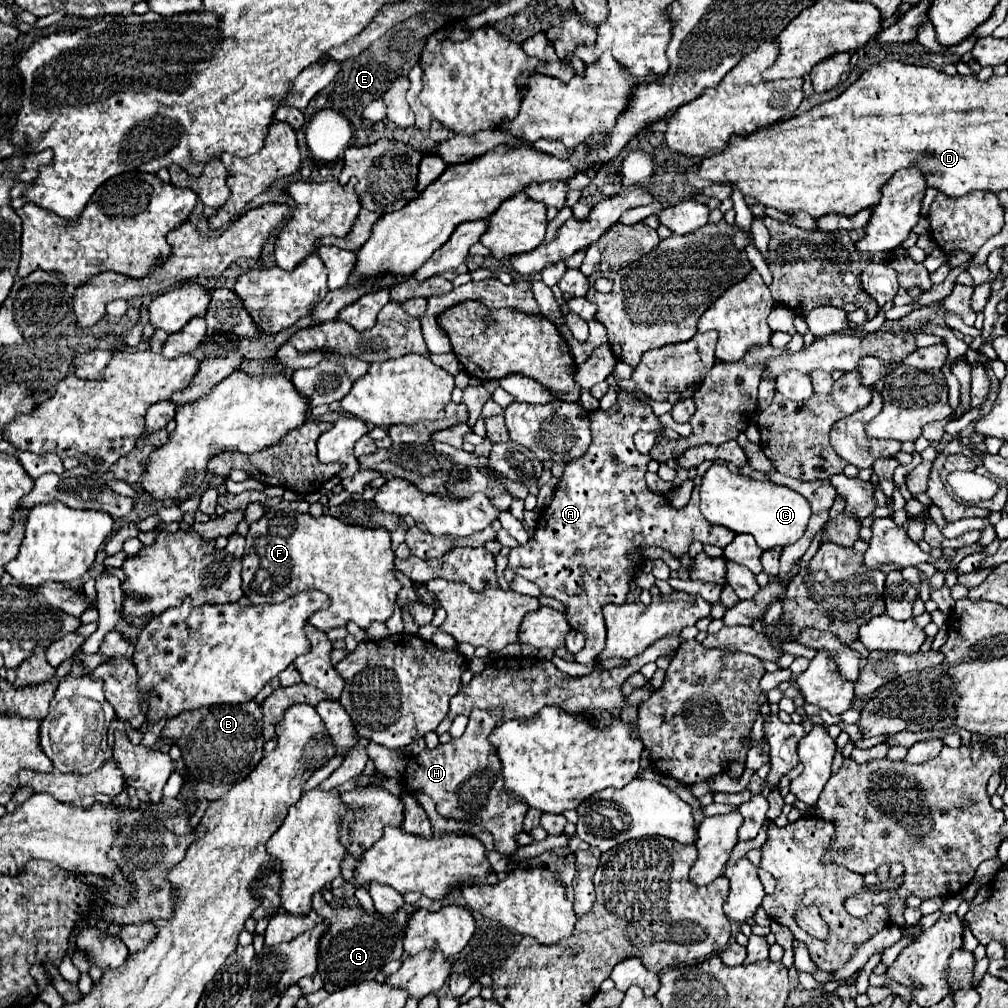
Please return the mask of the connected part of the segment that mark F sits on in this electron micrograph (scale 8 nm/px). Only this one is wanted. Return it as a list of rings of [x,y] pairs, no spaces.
[[[279,510],[279,512],[267,512],[261,520],[253,522],[251,528],[249,528],[249,534],[247,534],[247,546],[245,546],[245,556],[243,556],[243,592],[245,592],[245,598],[251,602],[251,604],[265,604],[265,602],[283,602],[285,598],[301,592],[301,590],[321,590],[325,592],[329,598],[331,598],[331,606],[329,610],[317,611],[308,620],[313,626],[317,626],[319,630],[329,630],[329,628],[339,628],[339,626],[347,626],[347,622],[355,622],[359,628],[367,630],[371,626],[371,622],[387,622],[395,610],[395,600],[397,600],[397,594],[399,590],[403,588],[401,582],[397,580],[395,576],[395,554],[391,550],[391,536],[385,528],[361,528],[361,526],[351,526],[351,524],[345,524],[341,522],[339,518],[333,518],[333,516],[319,516],[319,518],[313,518],[309,512],[307,514],[301,514],[301,512],[293,512],[293,510]]]

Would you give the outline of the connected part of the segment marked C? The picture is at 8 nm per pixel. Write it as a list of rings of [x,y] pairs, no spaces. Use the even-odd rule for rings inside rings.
[[[713,464],[701,484],[701,512],[711,524],[721,524],[735,534],[751,534],[763,550],[775,546],[795,544],[811,516],[809,502],[787,486],[773,484],[771,480],[753,480],[749,476],[733,474],[725,464]]]

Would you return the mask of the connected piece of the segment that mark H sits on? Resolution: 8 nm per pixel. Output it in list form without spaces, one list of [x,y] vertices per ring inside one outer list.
[[[503,708],[473,710],[461,738],[451,740],[449,744],[439,744],[433,750],[423,750],[417,758],[411,758],[405,768],[405,784],[433,798],[441,816],[483,826],[493,834],[497,852],[513,854],[517,850],[515,836],[523,832],[523,818],[529,806],[521,804],[521,800],[513,800],[513,796],[505,792],[501,760],[497,760],[497,752],[493,752],[493,744],[489,744],[489,734],[501,718]]]

